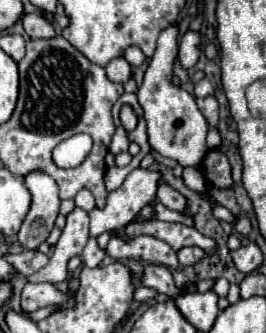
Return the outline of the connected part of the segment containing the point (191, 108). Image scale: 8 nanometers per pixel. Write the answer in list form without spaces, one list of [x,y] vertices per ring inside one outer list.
[[[169,25],[161,31],[157,39],[155,55],[149,59],[143,85],[137,89],[139,105],[143,107],[143,119],[147,123],[147,137],[153,151],[163,157],[175,159],[183,167],[199,165],[207,153],[205,137],[207,137],[207,121],[197,109],[195,97],[185,89],[173,85],[173,63],[177,59],[177,25]]]

